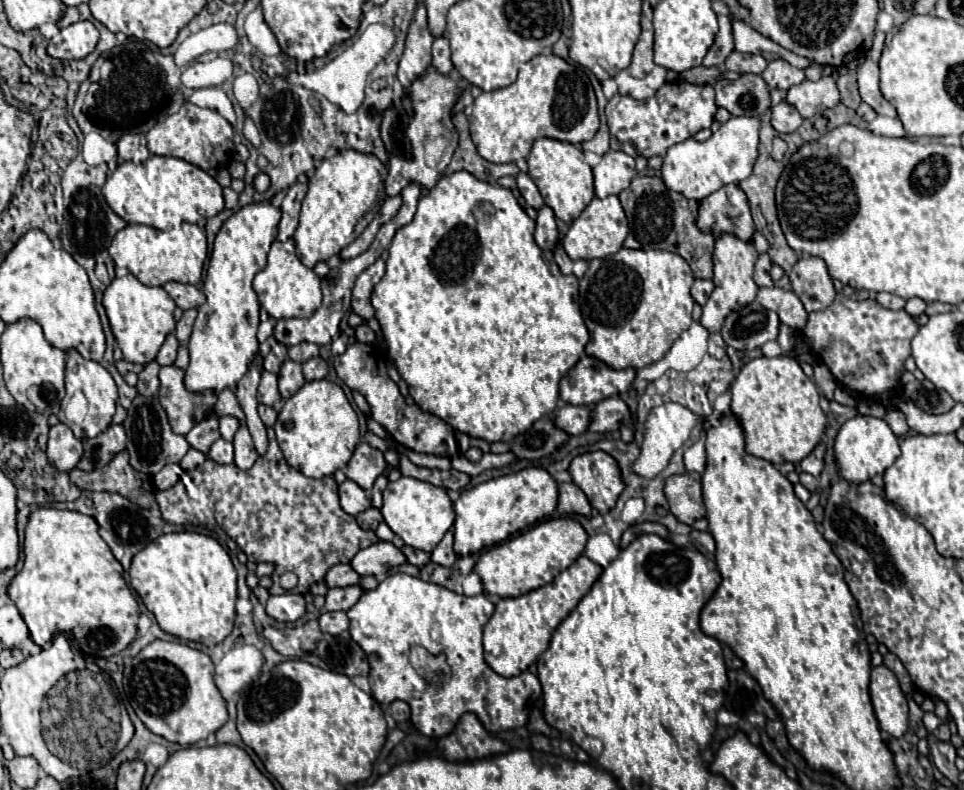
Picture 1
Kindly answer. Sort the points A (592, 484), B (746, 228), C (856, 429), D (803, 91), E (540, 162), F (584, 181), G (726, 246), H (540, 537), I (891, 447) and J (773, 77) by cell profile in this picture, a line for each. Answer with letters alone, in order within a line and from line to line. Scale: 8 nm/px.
A
B
C I
D
E F
G
H
J

